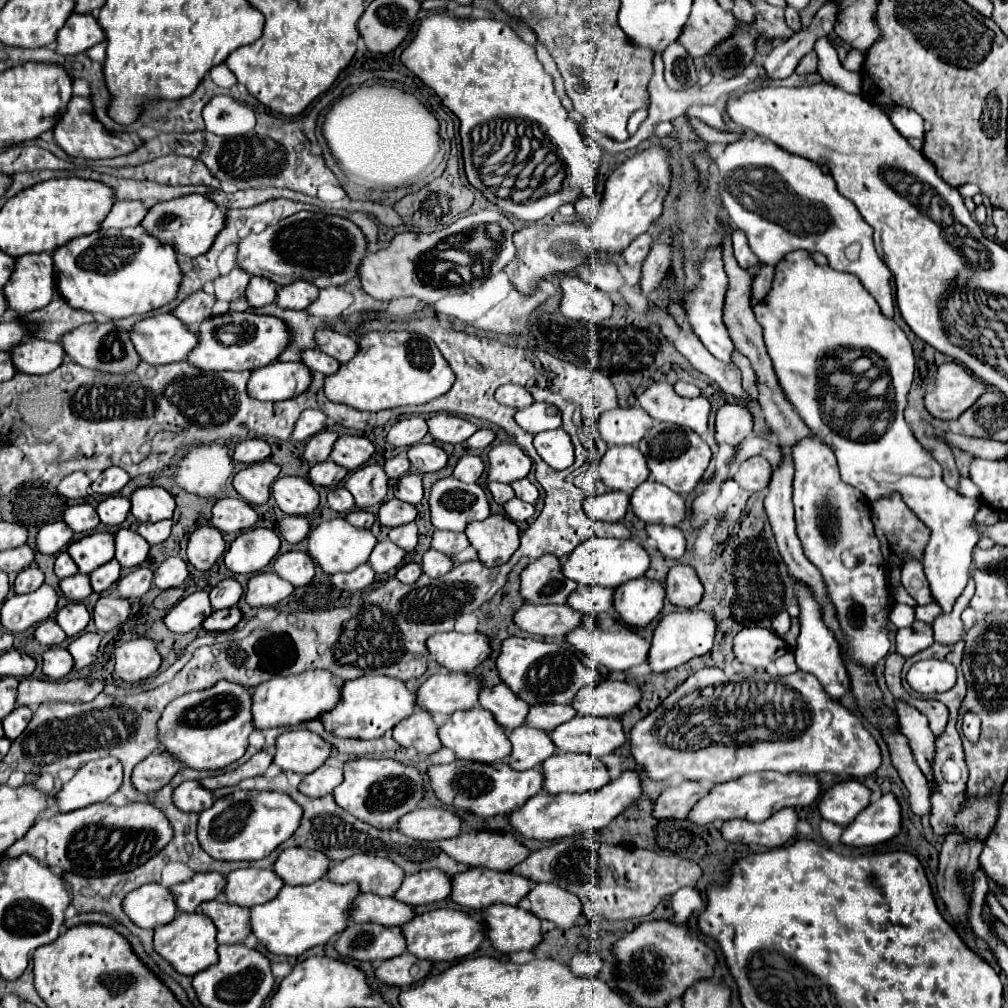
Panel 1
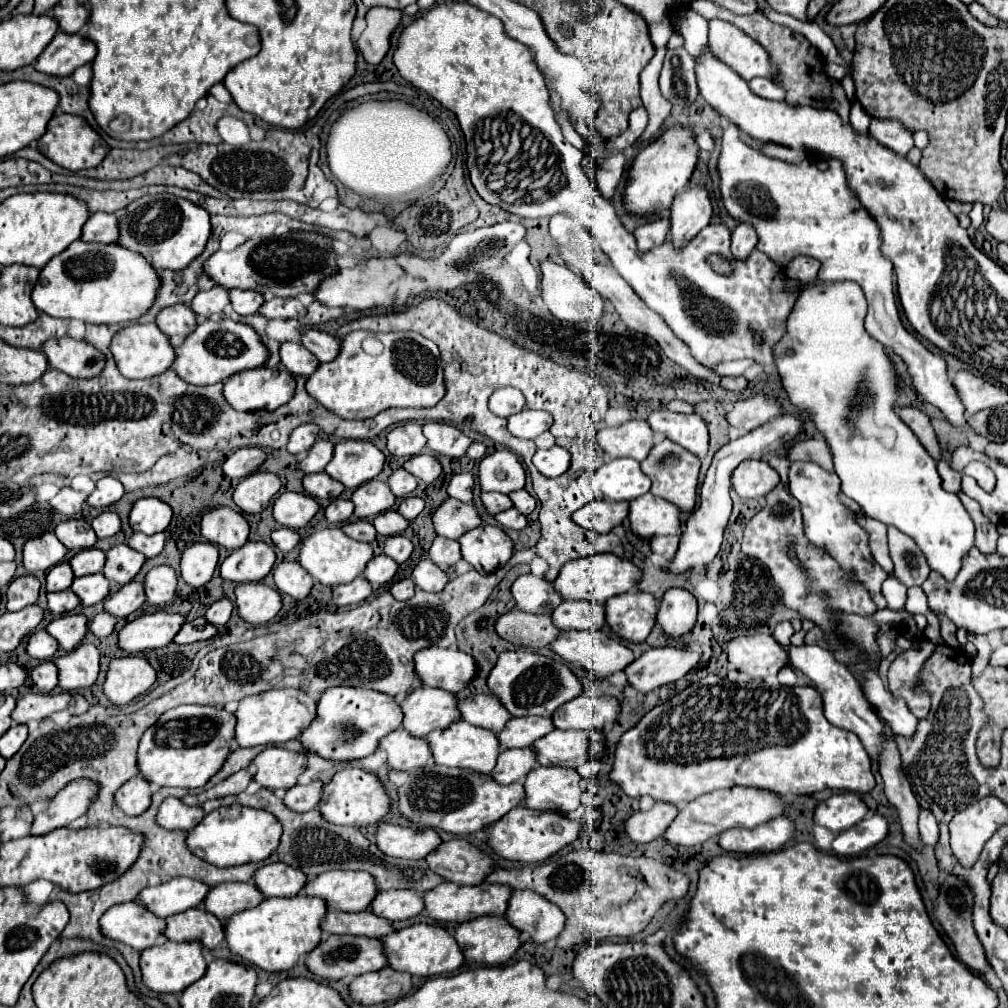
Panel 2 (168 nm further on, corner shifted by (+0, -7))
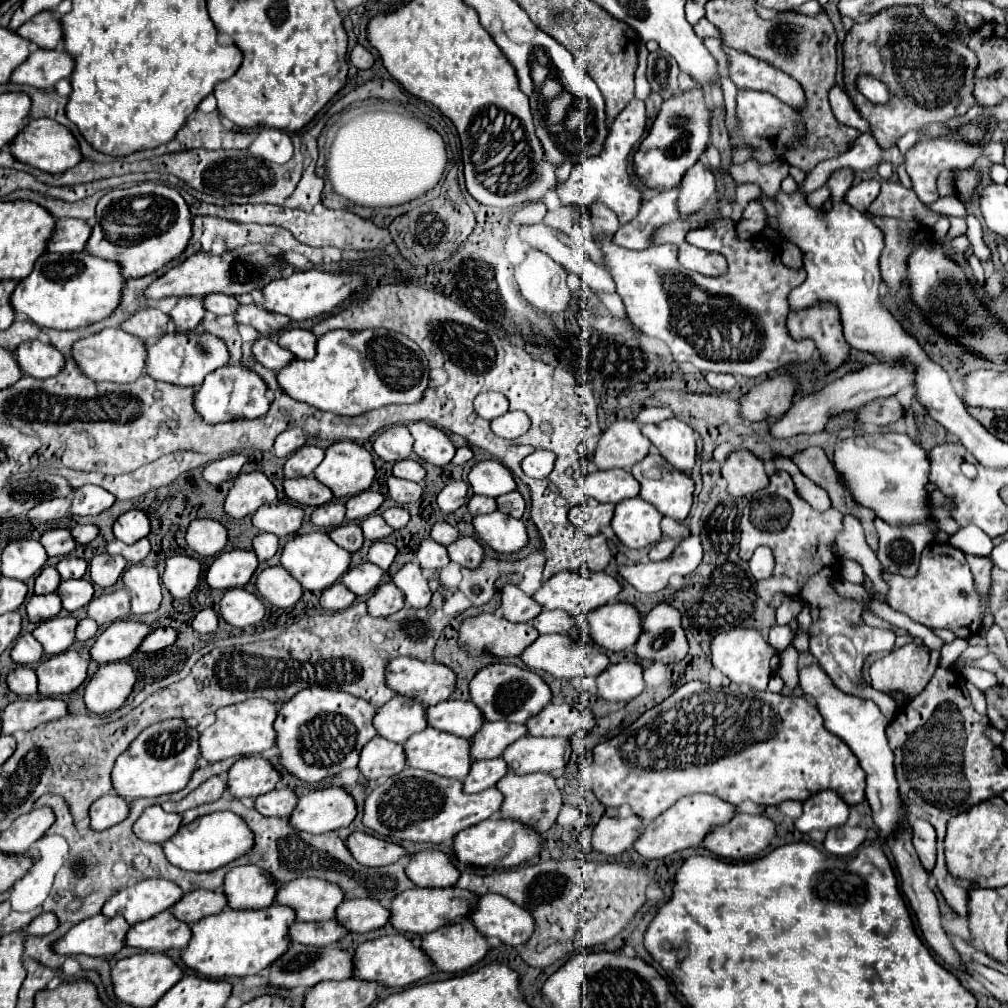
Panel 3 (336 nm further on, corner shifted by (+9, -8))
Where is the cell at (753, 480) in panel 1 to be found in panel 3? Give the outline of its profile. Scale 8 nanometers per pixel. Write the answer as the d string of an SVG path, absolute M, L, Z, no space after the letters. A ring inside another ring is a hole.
M734 451L726 465L722 467L722 477L728 481L728 493L734 497L744 497L744 495L752 495L758 493L762 489L766 489L768 483L768 475L762 469L762 463L752 463L758 461L756 455L752 455L750 451ZM742 461L748 463L750 461L750 473L742 471Z

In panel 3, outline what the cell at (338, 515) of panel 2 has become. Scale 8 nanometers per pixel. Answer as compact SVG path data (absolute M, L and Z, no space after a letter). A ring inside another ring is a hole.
M326 503L314 509L312 513L312 523L316 527L324 527L324 529L332 529L344 523L344 503Z

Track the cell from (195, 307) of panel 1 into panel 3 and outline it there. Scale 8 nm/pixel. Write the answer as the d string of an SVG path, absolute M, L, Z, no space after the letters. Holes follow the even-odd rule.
M148 307L148 309L134 313L126 323L122 323L122 329L132 335L138 335L140 339L144 339L150 345L150 343L156 343L166 333L168 323L170 323L168 313Z

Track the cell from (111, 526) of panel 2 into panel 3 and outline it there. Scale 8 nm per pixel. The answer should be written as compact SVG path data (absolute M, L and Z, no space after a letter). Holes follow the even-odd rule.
M76 525L76 527L72 529L72 535L74 535L74 539L76 539L78 545L86 545L86 543L90 543L92 539L96 539L98 531L100 531L100 529L98 529L96 525Z

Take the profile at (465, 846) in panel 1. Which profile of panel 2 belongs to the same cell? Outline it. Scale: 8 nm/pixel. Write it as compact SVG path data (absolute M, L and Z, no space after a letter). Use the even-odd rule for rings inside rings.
M461 838L439 844L425 860L435 874L459 886L481 884L493 870L491 856Z

